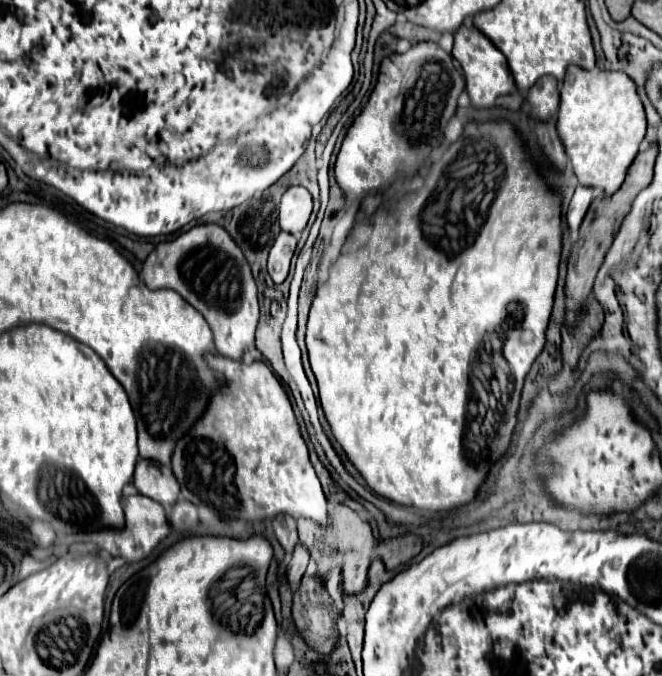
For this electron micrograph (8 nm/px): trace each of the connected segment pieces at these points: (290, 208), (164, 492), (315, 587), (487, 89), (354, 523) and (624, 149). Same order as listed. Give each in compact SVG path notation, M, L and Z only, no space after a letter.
M288 187L280 201L280 227L286 233L300 235L312 213L312 195L304 187Z
M140 459L134 469L134 485L138 493L158 501L164 507L172 507L180 495L178 481L166 465L156 465L148 459Z
M318 575L302 577L300 587L294 593L292 617L312 649L330 653L336 647L338 609Z
M464 23L458 31L454 31L454 49L452 55L458 59L458 63L464 69L464 79L466 79L466 91L472 99L474 107L508 107L508 109L520 109L522 105L522 95L514 87L514 79L510 75L510 69L506 67L506 57L502 51L490 43L478 29L468 27L470 23Z
M336 505L334 511L328 513L326 527L318 525L318 523L312 523L312 521L298 521L298 533L300 533L302 545L314 557L314 561L318 565L318 575L322 579L328 577L326 569L336 565L336 561L338 561L340 567L342 567L344 595L360 593L366 587L366 583L368 583L368 565L370 565L372 557L376 555L376 547L374 547L374 537L372 537L368 521L362 519L356 511L352 511L346 505Z
M570 65L560 91L558 133L578 181L612 195L622 185L646 135L646 113L636 83L622 71L586 71Z

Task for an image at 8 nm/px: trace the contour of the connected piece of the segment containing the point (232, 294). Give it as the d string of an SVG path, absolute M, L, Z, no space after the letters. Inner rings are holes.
M206 223L178 235L174 241L158 243L144 265L144 283L150 289L174 289L208 323L218 353L242 359L244 347L254 345L258 323L258 289L242 249L224 227Z

